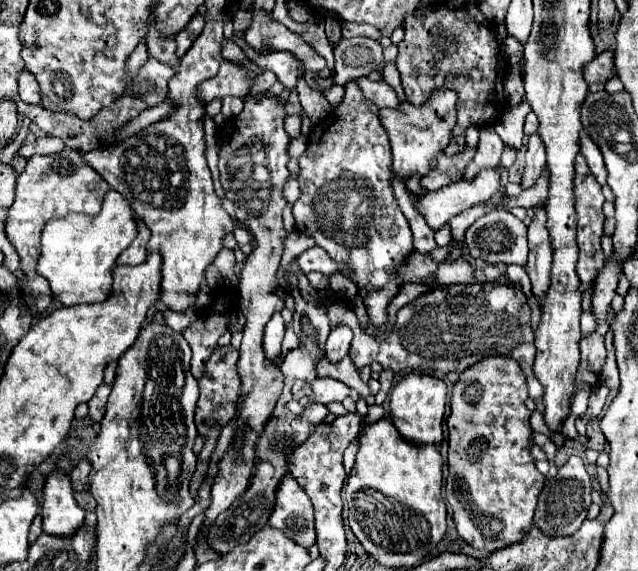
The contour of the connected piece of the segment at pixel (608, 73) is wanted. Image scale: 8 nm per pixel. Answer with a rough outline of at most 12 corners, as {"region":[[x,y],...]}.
{"region":[[614,52],[586,66],[586,82],[606,84],[616,76]]}

